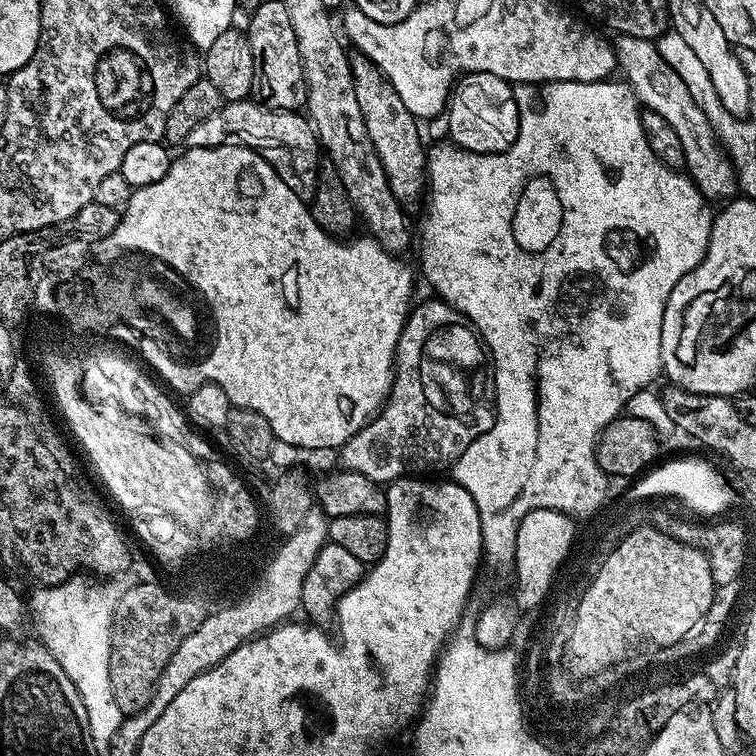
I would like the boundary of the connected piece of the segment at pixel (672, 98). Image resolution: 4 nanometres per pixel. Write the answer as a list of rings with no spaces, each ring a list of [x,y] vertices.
[[[617,35],[615,39],[619,75],[647,111],[662,114],[662,118],[666,118],[666,122],[670,122],[670,127],[678,133],[684,151],[687,175],[691,176],[700,193],[712,202],[724,202],[735,197],[738,192],[737,167],[717,139],[716,131],[707,120],[704,110],[700,109],[698,103],[690,96],[686,83],[663,60],[653,41],[622,35]]]

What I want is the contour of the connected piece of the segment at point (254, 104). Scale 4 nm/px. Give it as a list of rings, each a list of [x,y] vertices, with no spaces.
[[[252,98],[234,100],[225,103],[214,114],[210,114],[210,118],[206,118],[206,122],[202,122],[191,132],[186,144],[189,148],[213,148],[219,144],[229,143],[230,138],[235,143],[243,144],[245,148],[253,148],[263,160],[270,162],[270,166],[278,174],[278,178],[282,178],[282,182],[286,182],[286,186],[290,186],[290,190],[294,190],[294,194],[308,198],[316,191],[316,177],[322,163],[322,149],[316,138],[316,129],[299,111],[281,112],[274,108],[266,108]]]

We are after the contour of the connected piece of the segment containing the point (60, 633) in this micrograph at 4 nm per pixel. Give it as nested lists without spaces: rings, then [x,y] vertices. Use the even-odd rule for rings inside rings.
[[[80,579],[37,587],[32,600],[30,596],[30,616],[36,619],[36,628],[40,631],[39,643],[48,649],[58,666],[66,670],[66,678],[74,682],[74,690],[78,690],[78,698],[82,698],[82,706],[86,706],[86,735],[89,741],[95,747],[97,744],[108,750],[112,747],[118,725],[114,690],[106,682],[112,645],[112,609],[116,607],[117,593]]]

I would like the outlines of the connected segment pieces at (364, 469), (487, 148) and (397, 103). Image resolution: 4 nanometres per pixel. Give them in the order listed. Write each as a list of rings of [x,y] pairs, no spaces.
[[[431,298],[425,304],[417,303],[415,307],[409,311],[408,320],[404,323],[402,334],[398,338],[398,346],[396,347],[396,366],[392,374],[392,389],[385,400],[383,408],[364,425],[362,430],[358,430],[358,434],[354,434],[354,438],[350,438],[339,449],[338,456],[345,469],[349,472],[357,472],[358,474],[366,474],[366,478],[376,480],[382,485],[389,482],[399,480],[401,478],[411,477],[413,474],[428,474],[431,468],[440,468],[451,465],[466,450],[466,446],[470,446],[470,442],[474,442],[482,434],[486,434],[486,430],[490,430],[490,426],[494,426],[496,421],[496,387],[494,386],[494,370],[492,369],[492,357],[488,355],[488,348],[484,345],[484,339],[480,337],[480,333],[472,327],[471,322],[460,313],[454,310],[445,300],[439,298]]]
[[[470,72],[461,75],[453,85],[446,109],[449,139],[472,153],[500,153],[509,149],[517,140],[522,119],[514,92],[513,85],[496,74]]]
[[[353,55],[350,63],[354,98],[358,98],[358,110],[362,110],[366,134],[370,134],[370,142],[382,162],[382,170],[386,170],[390,190],[401,204],[411,206],[426,192],[426,144],[420,141],[421,125],[410,114],[410,110],[402,106],[402,98],[398,98],[394,86],[390,86],[390,82],[380,72],[380,67],[370,62],[368,56]]]

